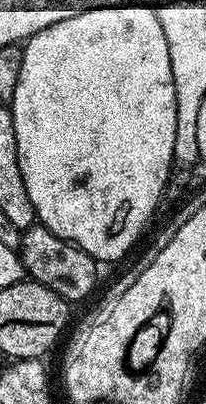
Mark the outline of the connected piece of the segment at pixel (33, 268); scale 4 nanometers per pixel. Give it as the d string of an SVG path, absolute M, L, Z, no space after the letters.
M42 225L26 228L22 232L17 252L23 260L26 274L34 282L53 289L53 293L68 301L89 298L99 279L100 264L93 256L85 253L76 243L57 237L57 233Z

